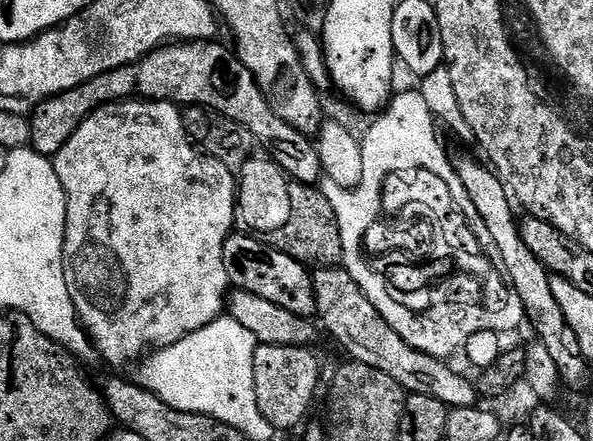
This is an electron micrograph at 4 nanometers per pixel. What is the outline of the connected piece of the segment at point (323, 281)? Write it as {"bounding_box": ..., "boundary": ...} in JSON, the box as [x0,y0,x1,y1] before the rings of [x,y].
{"bounding_box":[312,266,478,409],"boundary":[[[337,266],[334,268],[322,268],[315,269],[312,275],[312,281],[314,282],[314,290],[316,294],[316,316],[318,317],[319,323],[322,325],[324,323],[324,328],[329,332],[330,335],[333,336],[334,339],[337,340],[338,343],[344,347],[344,352],[349,361],[365,364],[366,366],[374,366],[374,370],[382,370],[382,374],[390,374],[390,378],[394,378],[394,382],[398,382],[404,387],[405,393],[411,394],[413,396],[429,396],[430,398],[438,398],[438,402],[442,402],[443,404],[448,405],[449,409],[454,408],[475,408],[478,404],[478,388],[475,383],[472,384],[467,380],[466,377],[463,376],[460,372],[455,372],[454,369],[451,368],[449,361],[447,359],[440,359],[438,357],[430,357],[426,353],[422,353],[420,350],[416,350],[412,344],[407,344],[406,341],[402,338],[401,334],[398,334],[397,330],[392,330],[390,326],[386,324],[385,318],[382,318],[382,314],[378,312],[370,304],[369,298],[366,298],[366,294],[362,294],[362,290],[359,289],[358,284],[354,281],[354,278],[351,278],[348,271],[344,269],[343,266]]]}

